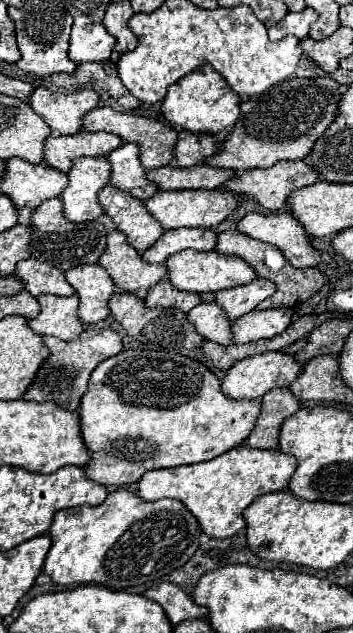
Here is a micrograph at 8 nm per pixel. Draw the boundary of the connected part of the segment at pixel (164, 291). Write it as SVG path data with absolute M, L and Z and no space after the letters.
M162 280L158 284L154 284L146 298L144 298L144 304L148 308L178 308L182 310L184 314L190 312L194 306L198 306L202 300L198 294L190 294L190 292L180 292L176 290L170 282Z

